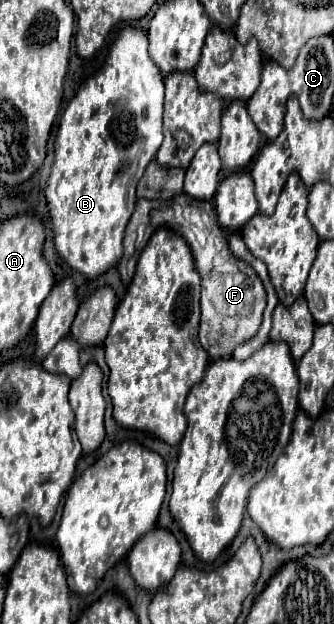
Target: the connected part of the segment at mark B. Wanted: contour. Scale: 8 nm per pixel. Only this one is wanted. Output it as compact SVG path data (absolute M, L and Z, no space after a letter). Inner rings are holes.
M124 27L110 43L102 67L78 85L76 95L70 99L60 117L46 199L58 255L86 277L98 277L122 257L122 239L134 213L136 185L162 143L162 105L164 75L160 75L158 65L152 63L148 53L148 37L142 29Z

